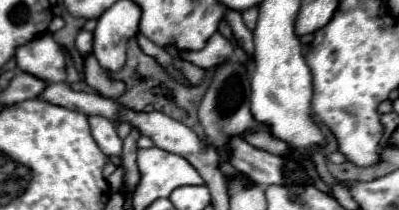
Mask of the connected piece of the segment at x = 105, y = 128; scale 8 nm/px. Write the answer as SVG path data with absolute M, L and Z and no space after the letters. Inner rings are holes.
M88 117L88 121L90 121L92 137L98 143L98 147L102 149L102 153L108 157L122 155L122 139L118 137L114 123L110 119L102 119L102 117Z

